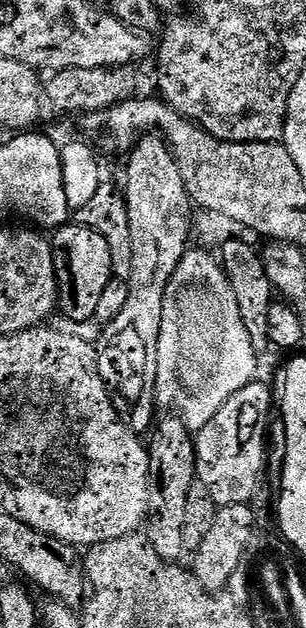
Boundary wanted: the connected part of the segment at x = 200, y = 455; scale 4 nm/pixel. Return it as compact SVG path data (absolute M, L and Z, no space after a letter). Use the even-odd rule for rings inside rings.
M254 381L243 389L239 389L239 393L235 393L223 405L223 409L219 409L219 413L215 413L215 417L211 417L211 421L207 421L207 425L203 425L200 431L195 435L195 446L197 448L197 479L205 486L205 491L211 498L217 502L218 508L235 505L236 503L252 504L253 494L257 491L257 486L261 483L261 474L267 471L267 451L265 455L265 439L267 443L267 427L265 431L265 422L269 419L269 387L260 381Z

